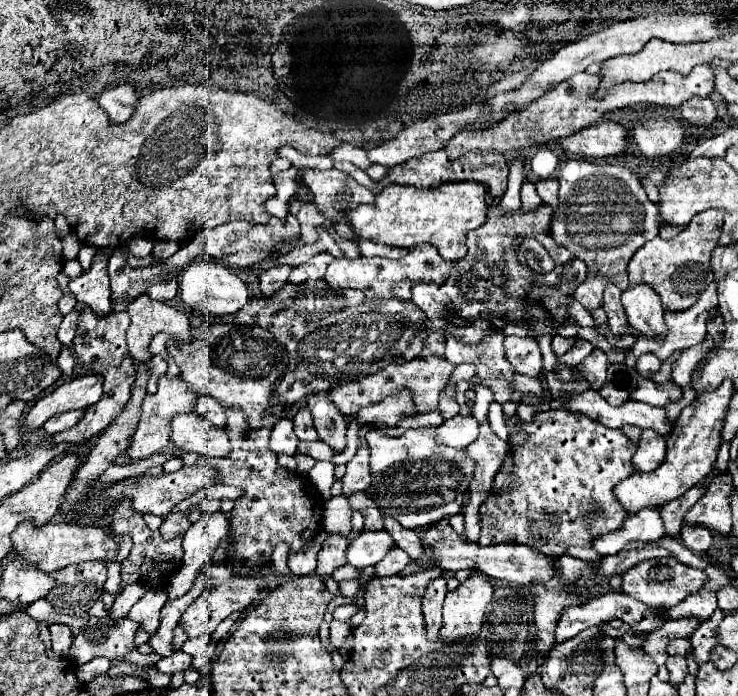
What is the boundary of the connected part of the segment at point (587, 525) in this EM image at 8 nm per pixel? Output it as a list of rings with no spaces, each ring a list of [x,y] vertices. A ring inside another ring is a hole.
[[[565,408],[539,412],[533,416],[531,422],[521,422],[521,428],[527,432],[527,440],[519,446],[517,444],[509,446],[505,460],[495,476],[493,494],[489,494],[479,508],[481,512],[479,544],[487,546],[509,540],[515,544],[531,546],[533,550],[549,558],[561,558],[567,554],[569,546],[589,548],[595,538],[619,530],[627,518],[627,512],[615,498],[613,488],[621,480],[637,472],[631,464],[637,446],[621,430],[605,428],[597,420],[591,420],[589,416],[577,416],[575,412]]]

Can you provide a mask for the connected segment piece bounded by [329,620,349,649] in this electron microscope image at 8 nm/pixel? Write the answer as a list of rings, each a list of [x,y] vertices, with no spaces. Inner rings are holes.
[[[331,620],[331,630],[329,630],[329,636],[331,636],[331,644],[335,644],[337,649],[345,642],[345,638],[349,636],[349,628],[337,628],[337,620]]]

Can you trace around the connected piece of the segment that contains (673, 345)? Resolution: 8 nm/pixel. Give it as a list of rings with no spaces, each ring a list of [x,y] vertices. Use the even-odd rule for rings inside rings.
[[[711,282],[709,288],[699,296],[699,300],[687,308],[687,310],[681,310],[681,312],[665,312],[665,324],[669,328],[669,334],[663,336],[659,342],[649,338],[649,336],[637,336],[633,348],[627,350],[627,356],[635,356],[639,358],[641,354],[647,354],[647,352],[653,352],[655,356],[659,356],[659,360],[667,360],[673,352],[677,350],[687,350],[699,342],[705,340],[705,334],[707,334],[707,322],[717,316],[717,284]]]

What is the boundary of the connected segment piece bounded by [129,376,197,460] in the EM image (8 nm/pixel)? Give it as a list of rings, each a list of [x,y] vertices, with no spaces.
[[[161,376],[159,378],[159,390],[153,396],[147,396],[143,400],[143,414],[139,420],[139,428],[133,436],[133,446],[129,448],[129,456],[133,460],[141,460],[141,458],[149,458],[157,452],[161,452],[169,440],[171,440],[171,420],[177,414],[189,414],[195,412],[195,402],[197,402],[197,394],[187,386],[185,380],[181,380],[181,376]]]

